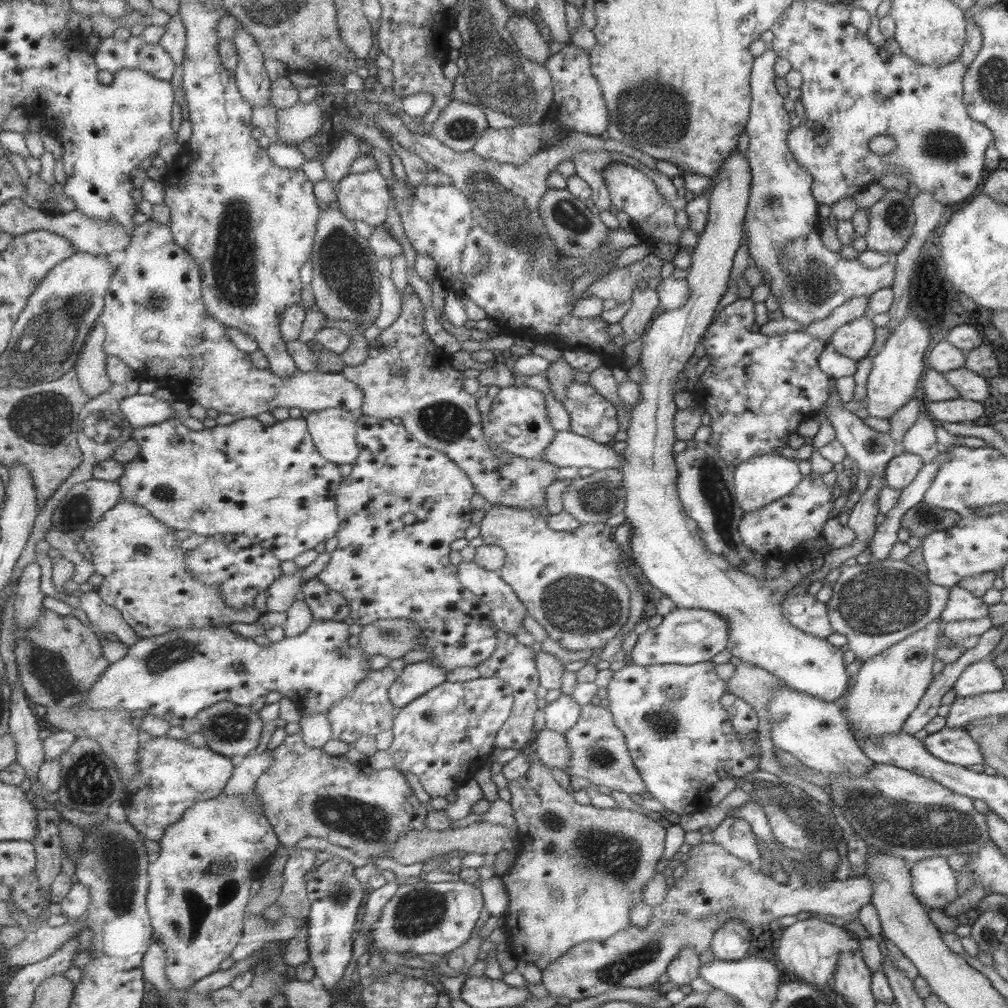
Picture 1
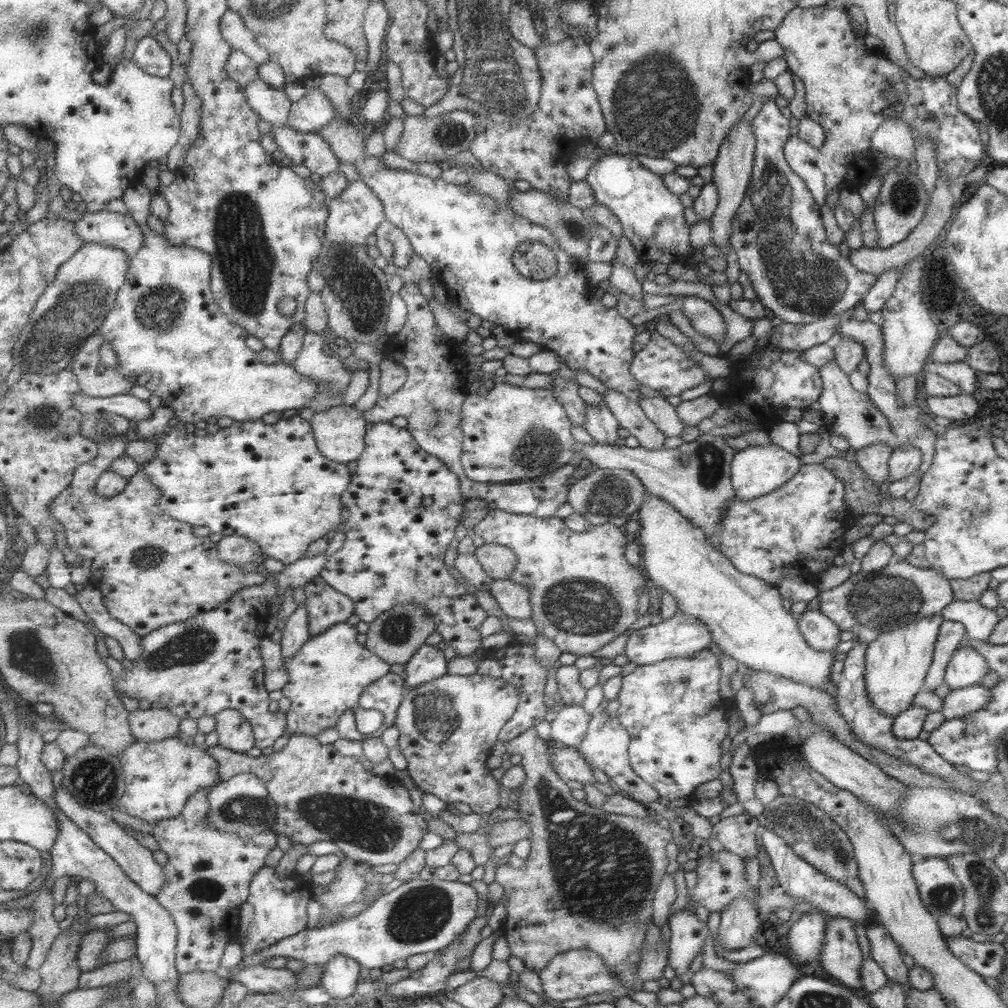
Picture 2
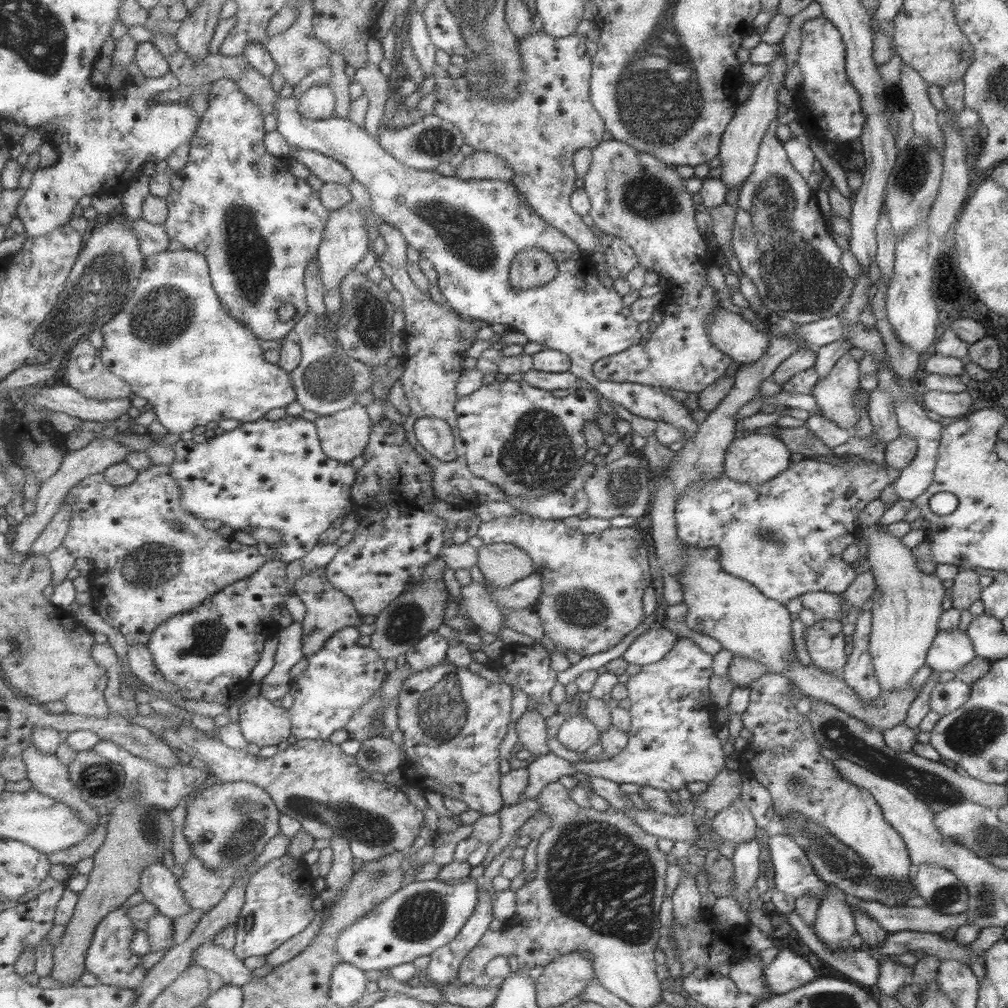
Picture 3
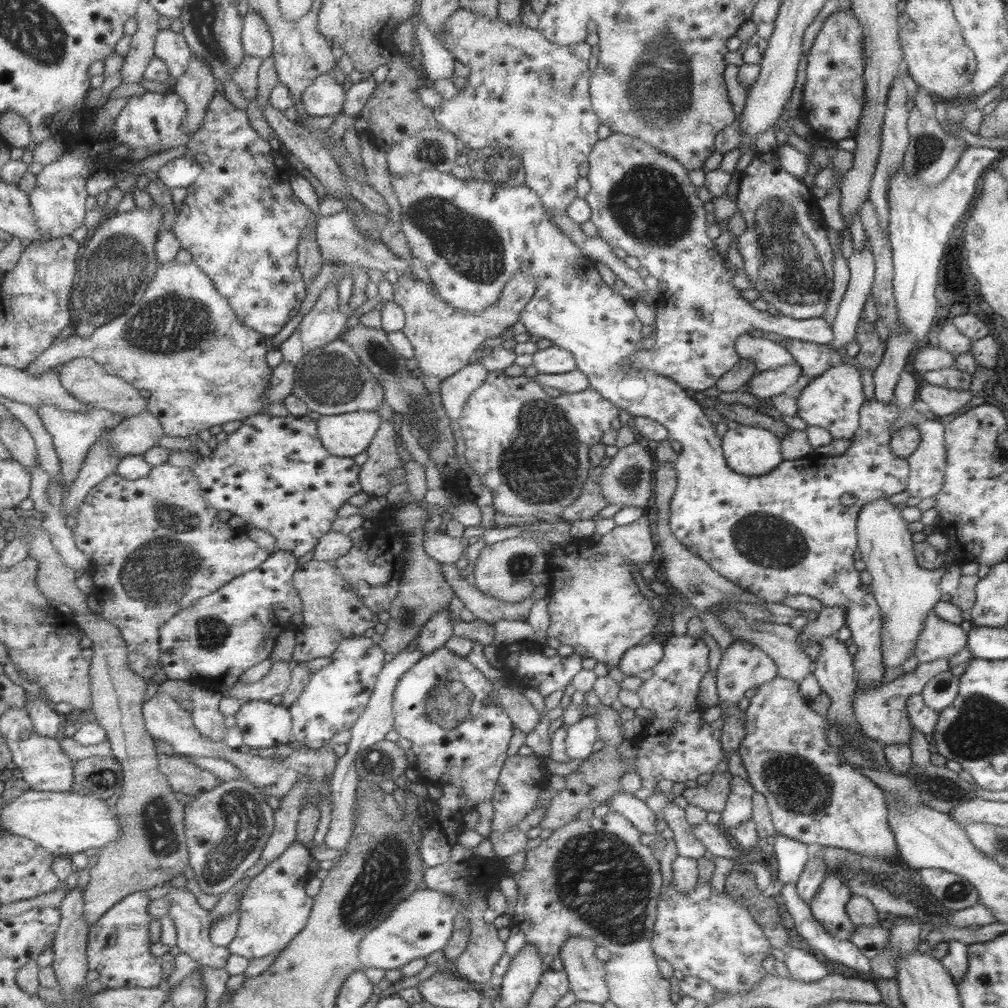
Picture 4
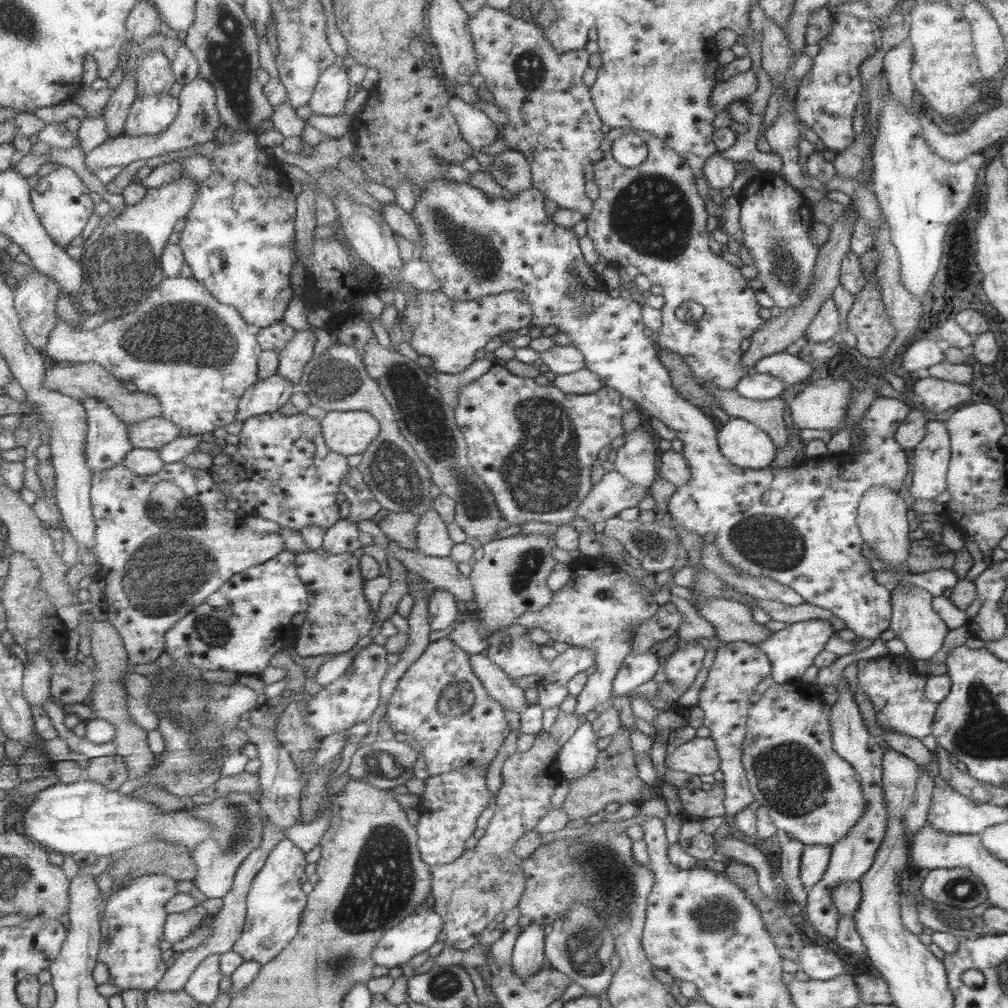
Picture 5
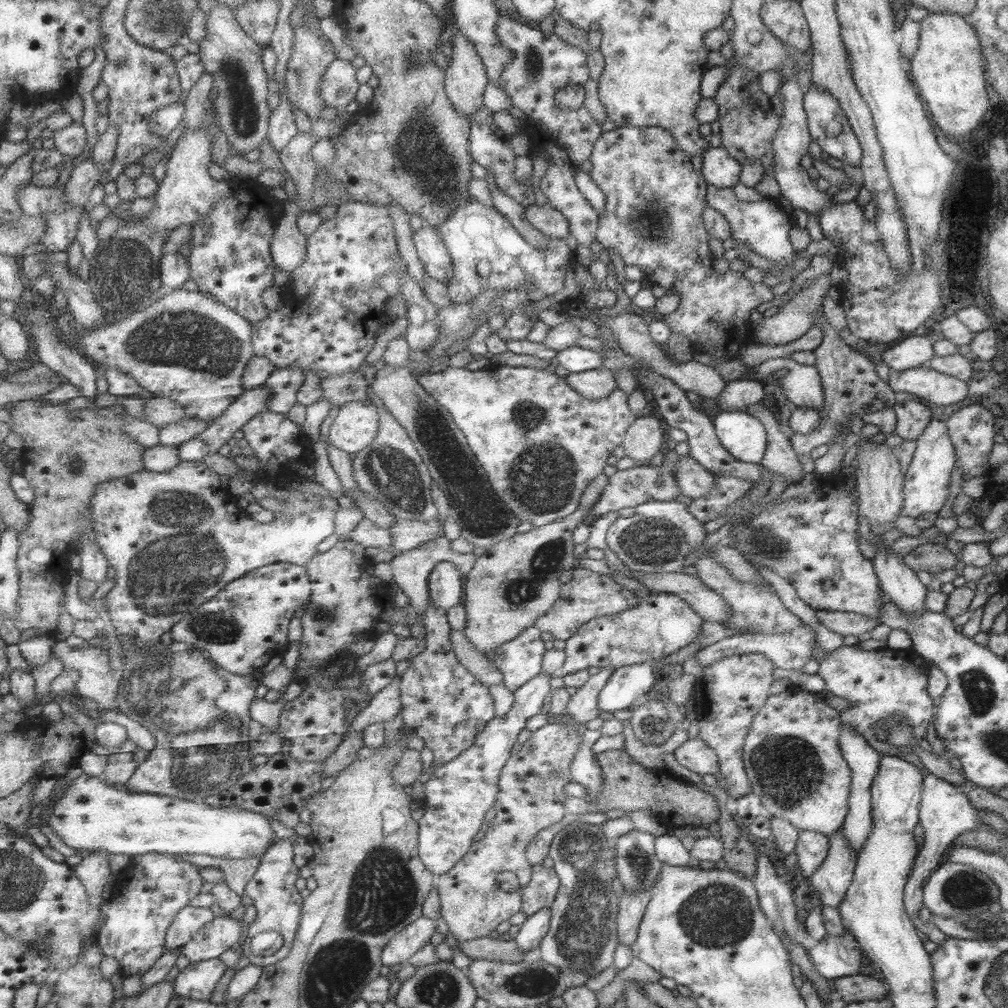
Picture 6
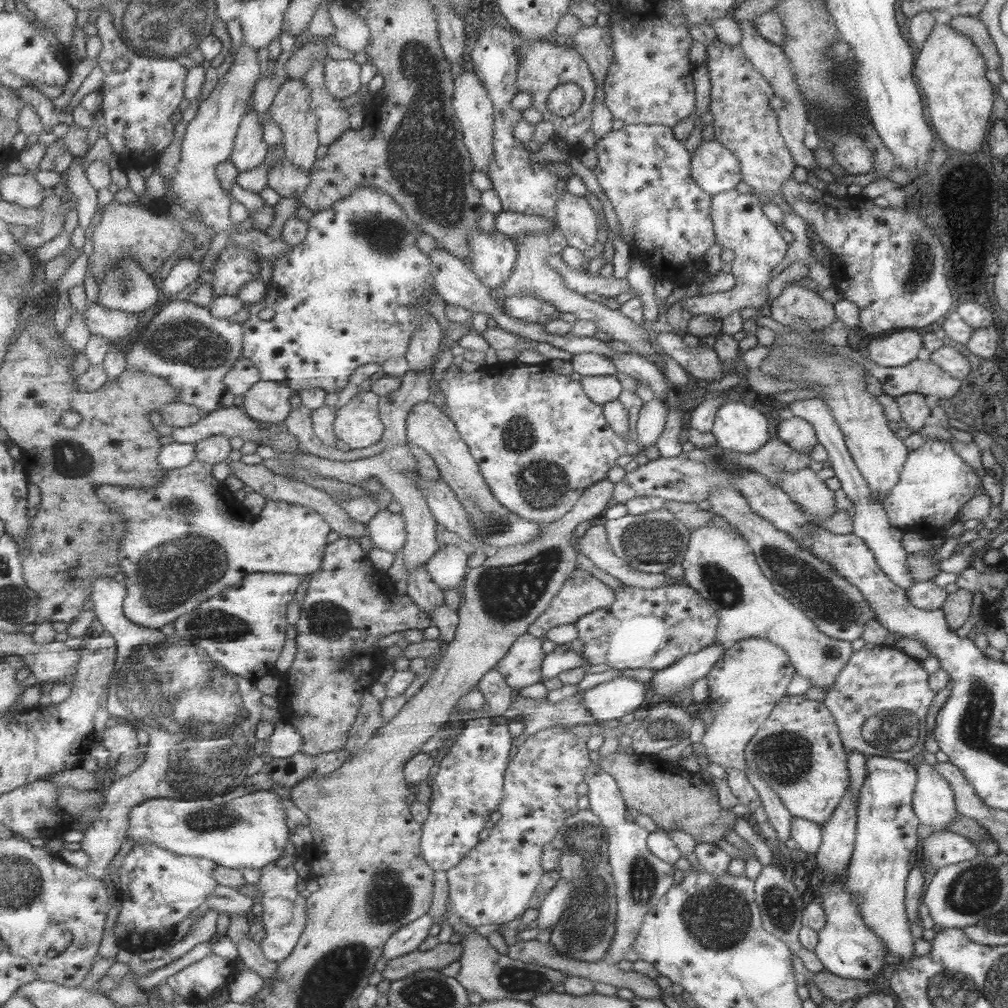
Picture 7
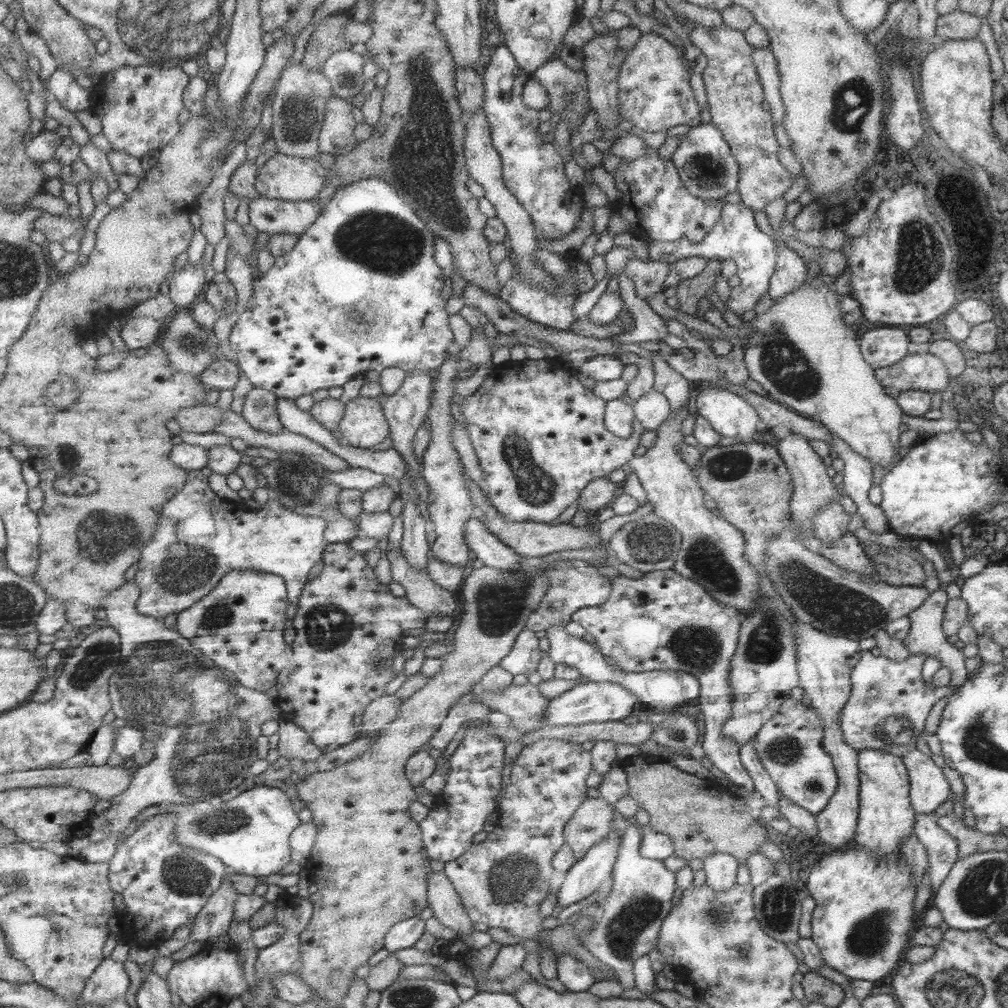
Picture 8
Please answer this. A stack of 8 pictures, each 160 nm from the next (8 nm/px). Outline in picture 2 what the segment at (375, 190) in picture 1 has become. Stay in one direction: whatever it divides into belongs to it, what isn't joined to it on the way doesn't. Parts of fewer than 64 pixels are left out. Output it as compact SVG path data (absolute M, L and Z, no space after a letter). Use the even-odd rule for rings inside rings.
M360 177L357 182L351 182L341 196L328 201L330 215L328 218L326 240L328 244L340 244L340 246L361 246L367 244L367 238L376 234L380 224L387 221L384 201L376 192Z

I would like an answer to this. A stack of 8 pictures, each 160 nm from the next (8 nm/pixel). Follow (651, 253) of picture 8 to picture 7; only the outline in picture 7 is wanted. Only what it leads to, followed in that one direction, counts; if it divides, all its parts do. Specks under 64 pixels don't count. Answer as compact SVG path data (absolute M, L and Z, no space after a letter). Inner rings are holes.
M733 190L720 192L711 197L710 215L714 230L714 243L729 248L734 252L731 261L731 275L735 279L735 286L726 292L715 292L706 296L683 298L675 304L681 304L692 316L705 314L719 319L729 316L734 309L754 308L763 305L770 283L771 269L783 260L787 250L785 240L777 229L761 212L763 203L753 193L740 194Z

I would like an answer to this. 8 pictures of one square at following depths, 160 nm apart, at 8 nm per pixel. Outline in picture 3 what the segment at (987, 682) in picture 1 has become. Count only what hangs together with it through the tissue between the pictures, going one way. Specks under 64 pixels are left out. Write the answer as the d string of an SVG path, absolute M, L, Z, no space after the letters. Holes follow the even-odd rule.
M957 627L948 631L937 630L926 652L924 664L939 673L945 670L955 673L975 655L966 632L959 631Z

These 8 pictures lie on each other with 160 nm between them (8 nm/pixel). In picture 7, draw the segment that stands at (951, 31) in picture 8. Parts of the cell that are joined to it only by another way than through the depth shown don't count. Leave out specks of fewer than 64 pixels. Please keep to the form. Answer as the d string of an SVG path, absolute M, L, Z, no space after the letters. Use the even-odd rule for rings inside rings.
M966 14L952 16L948 25L957 34L971 39L971 42L979 49L980 55L984 58L986 70L996 70L999 67L1000 58L995 45L988 35L986 26L976 16Z

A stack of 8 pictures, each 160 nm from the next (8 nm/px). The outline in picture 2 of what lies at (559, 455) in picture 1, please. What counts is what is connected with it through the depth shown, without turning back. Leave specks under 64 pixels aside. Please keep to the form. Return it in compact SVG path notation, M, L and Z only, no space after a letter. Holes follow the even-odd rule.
M697 433L671 449L645 450L640 446L630 448L624 444L574 444L574 454L581 454L582 459L589 460L597 468L631 471L641 481L644 492L668 502L707 535L718 529L728 500L735 497L730 483L730 462L734 451L722 436Z

